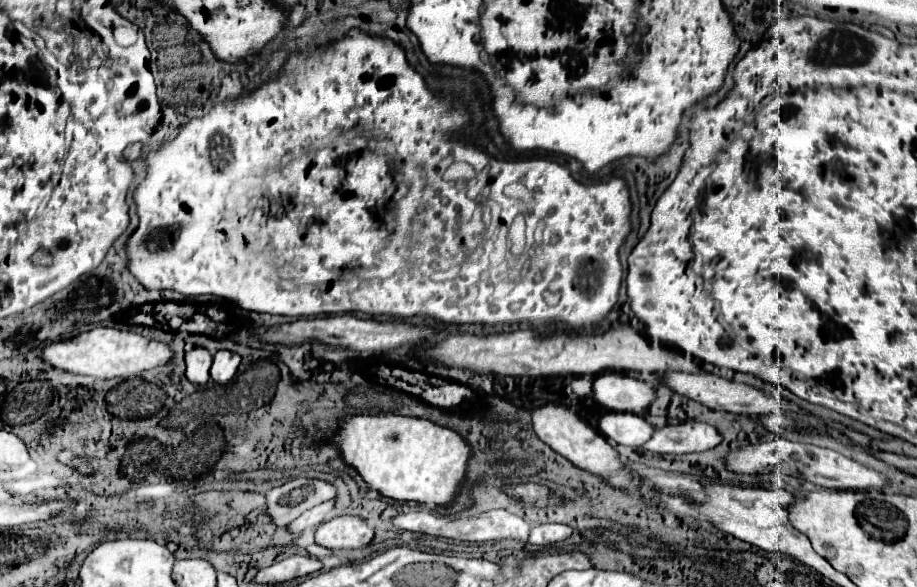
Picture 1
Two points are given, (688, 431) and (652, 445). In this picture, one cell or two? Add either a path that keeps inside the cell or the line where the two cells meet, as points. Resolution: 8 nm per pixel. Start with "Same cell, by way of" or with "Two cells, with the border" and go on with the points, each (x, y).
Same cell, by way of (660, 438)

